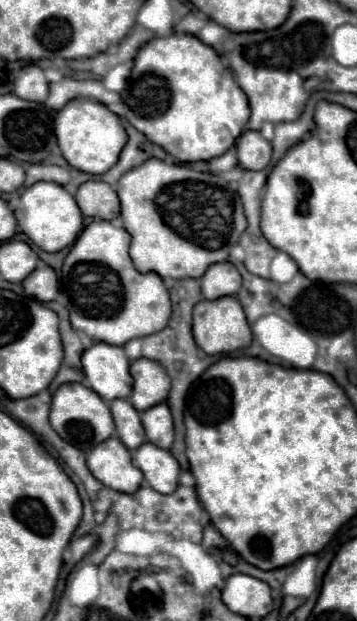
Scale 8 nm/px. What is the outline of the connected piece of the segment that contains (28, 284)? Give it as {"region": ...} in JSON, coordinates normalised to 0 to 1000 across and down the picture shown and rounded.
{"region":[[[109,428],[92,441],[81,441],[81,448],[64,451],[64,467],[109,486],[143,486],[160,477],[160,444],[137,428]]]}

